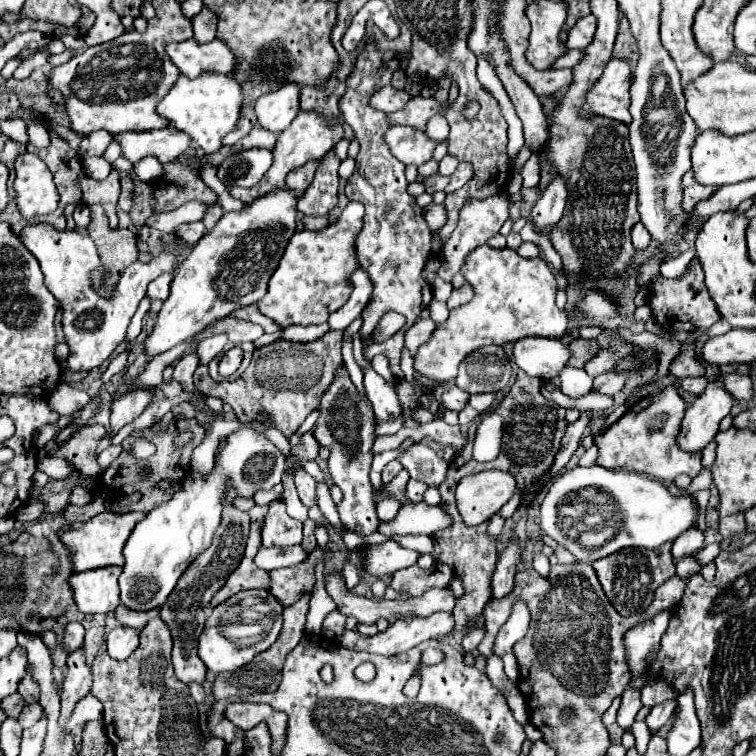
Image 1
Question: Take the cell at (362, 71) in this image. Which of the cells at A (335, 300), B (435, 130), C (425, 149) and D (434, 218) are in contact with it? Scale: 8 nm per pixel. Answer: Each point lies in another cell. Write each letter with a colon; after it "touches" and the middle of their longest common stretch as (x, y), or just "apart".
A: touches (360, 230)
B: apart
C: touches (390, 149)
D: touches (425, 222)

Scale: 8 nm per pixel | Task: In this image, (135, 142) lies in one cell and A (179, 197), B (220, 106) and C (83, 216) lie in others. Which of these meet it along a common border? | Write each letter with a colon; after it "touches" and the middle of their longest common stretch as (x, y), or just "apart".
A: touches (172, 161)
B: touches (182, 131)
C: apart

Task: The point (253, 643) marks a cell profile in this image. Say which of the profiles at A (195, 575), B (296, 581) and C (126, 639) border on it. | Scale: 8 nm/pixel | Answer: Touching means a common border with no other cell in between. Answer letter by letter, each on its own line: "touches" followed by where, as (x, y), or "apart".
A: touches (197, 643)
B: touches (275, 598)
C: apart

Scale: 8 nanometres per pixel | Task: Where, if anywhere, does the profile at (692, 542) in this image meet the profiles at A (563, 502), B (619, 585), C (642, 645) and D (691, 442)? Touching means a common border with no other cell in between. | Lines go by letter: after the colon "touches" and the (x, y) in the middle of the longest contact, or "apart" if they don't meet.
A: touches (683, 532)
B: touches (671, 553)
C: apart
D: apart

